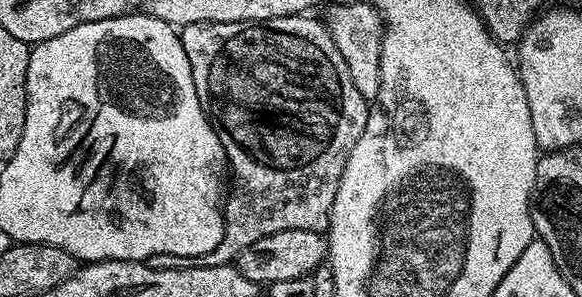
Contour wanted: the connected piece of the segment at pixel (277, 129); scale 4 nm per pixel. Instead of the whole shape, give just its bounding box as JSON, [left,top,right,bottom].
[175,16,370,268]

